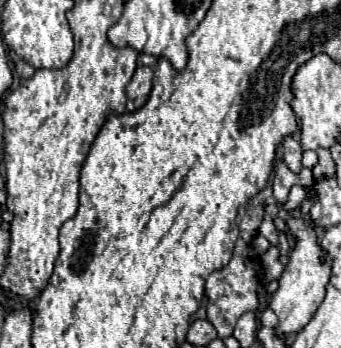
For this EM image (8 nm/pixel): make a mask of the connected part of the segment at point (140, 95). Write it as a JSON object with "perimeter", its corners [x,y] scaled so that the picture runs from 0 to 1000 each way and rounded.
{"perimeter":[[[402,193],[390,227],[372,244],[372,319],[378,325],[425,302],[431,273],[443,267],[443,227],[449,227],[443,193]]]}

